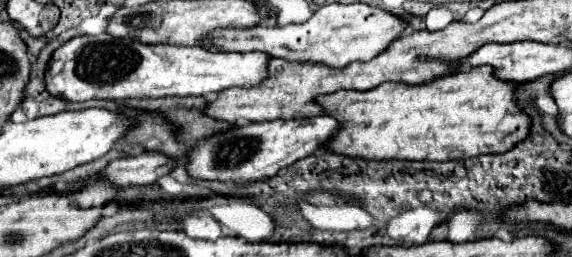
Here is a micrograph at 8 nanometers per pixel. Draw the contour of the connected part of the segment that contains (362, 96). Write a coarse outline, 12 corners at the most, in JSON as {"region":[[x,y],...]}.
{"region":[[492,67],[320,95],[324,149],[460,161],[526,139]]}

